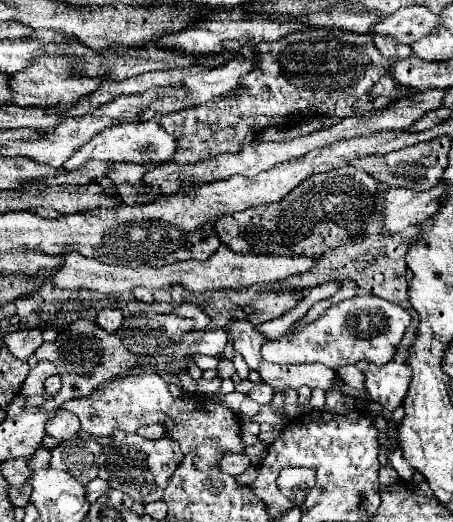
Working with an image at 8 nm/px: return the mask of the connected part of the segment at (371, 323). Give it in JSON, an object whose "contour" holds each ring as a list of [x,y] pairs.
{"contour":[[[361,294],[339,304],[333,304],[319,320],[297,330],[293,334],[285,334],[275,342],[267,342],[263,346],[263,358],[279,364],[325,364],[331,370],[341,366],[357,364],[359,360],[367,360],[375,366],[385,366],[397,354],[397,348],[405,336],[405,330],[411,326],[411,314],[383,298],[373,294]]]}

